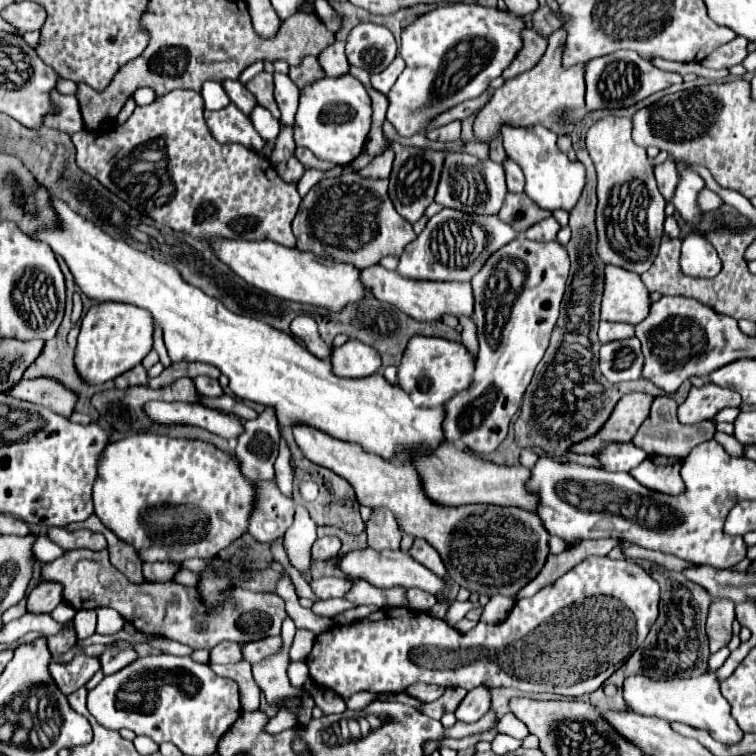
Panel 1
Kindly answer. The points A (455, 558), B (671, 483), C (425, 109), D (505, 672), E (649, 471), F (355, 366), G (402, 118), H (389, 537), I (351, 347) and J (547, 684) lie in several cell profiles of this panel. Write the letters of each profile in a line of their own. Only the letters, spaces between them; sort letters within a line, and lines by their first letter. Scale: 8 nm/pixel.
A
B E
C G
D J
F I
H

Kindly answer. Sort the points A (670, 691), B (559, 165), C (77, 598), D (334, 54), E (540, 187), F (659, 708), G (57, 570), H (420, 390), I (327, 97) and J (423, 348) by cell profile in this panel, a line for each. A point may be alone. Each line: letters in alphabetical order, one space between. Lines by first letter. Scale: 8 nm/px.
A F
B E
C G
D
H J
I

